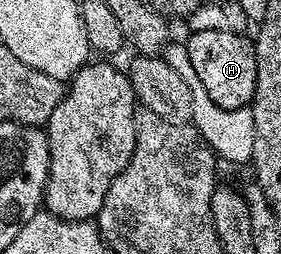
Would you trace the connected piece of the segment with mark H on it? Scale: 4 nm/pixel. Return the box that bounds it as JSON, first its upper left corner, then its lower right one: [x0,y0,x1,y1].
[184,32,257,110]

